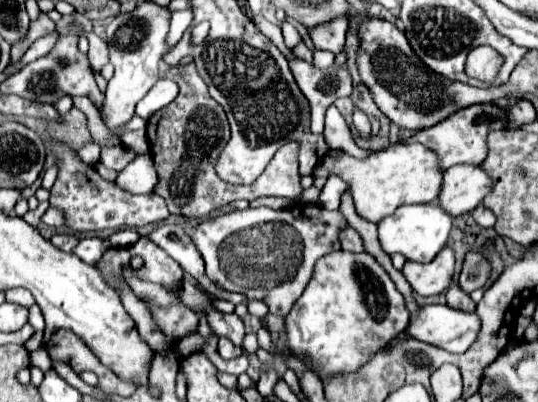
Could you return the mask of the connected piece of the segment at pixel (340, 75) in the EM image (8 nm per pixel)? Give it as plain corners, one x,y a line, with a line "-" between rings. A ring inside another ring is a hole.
291,52
289,68
295,76
297,86
311,104
311,130
319,134
323,132
327,106
331,106
337,98
351,96
353,92
353,78
347,70
347,64
331,64
327,70
321,70
313,62
305,62

